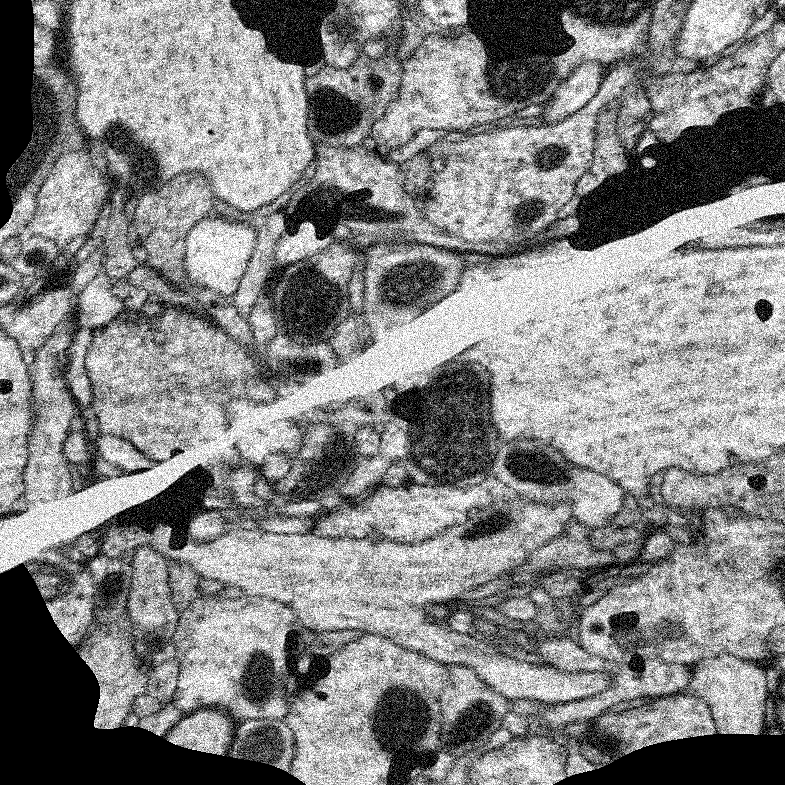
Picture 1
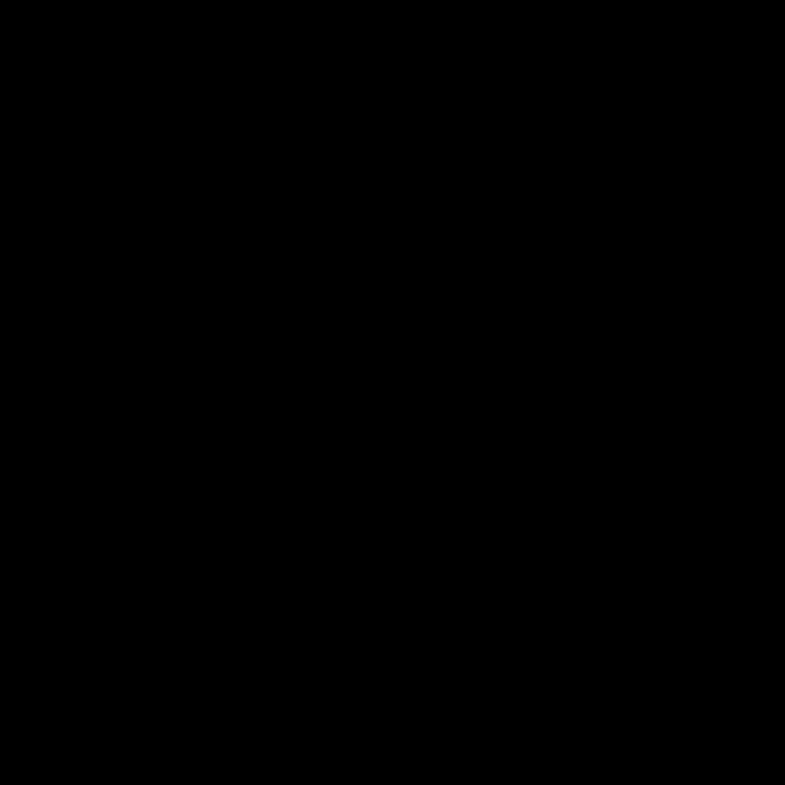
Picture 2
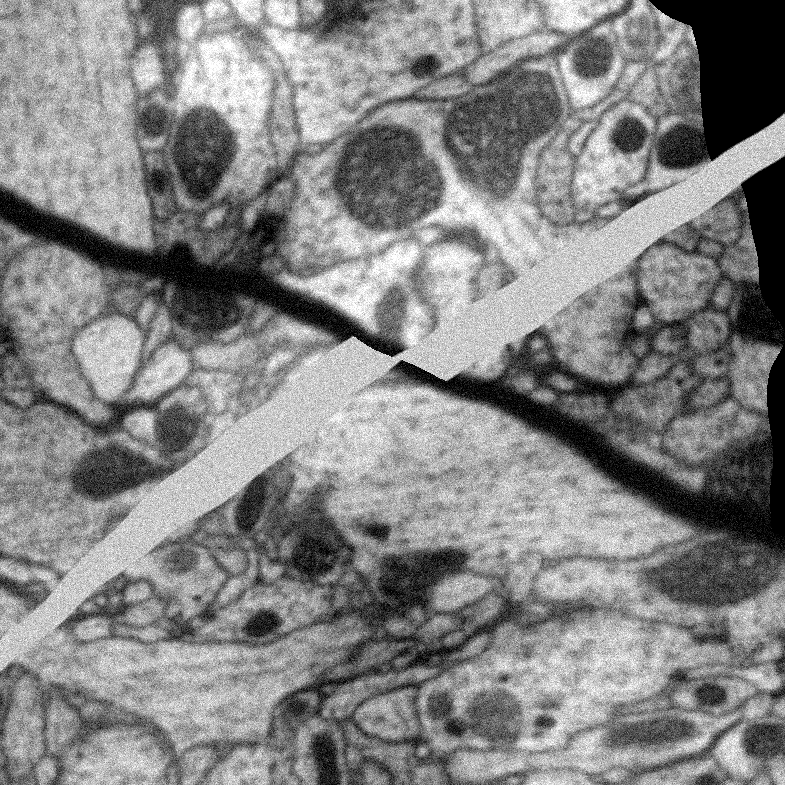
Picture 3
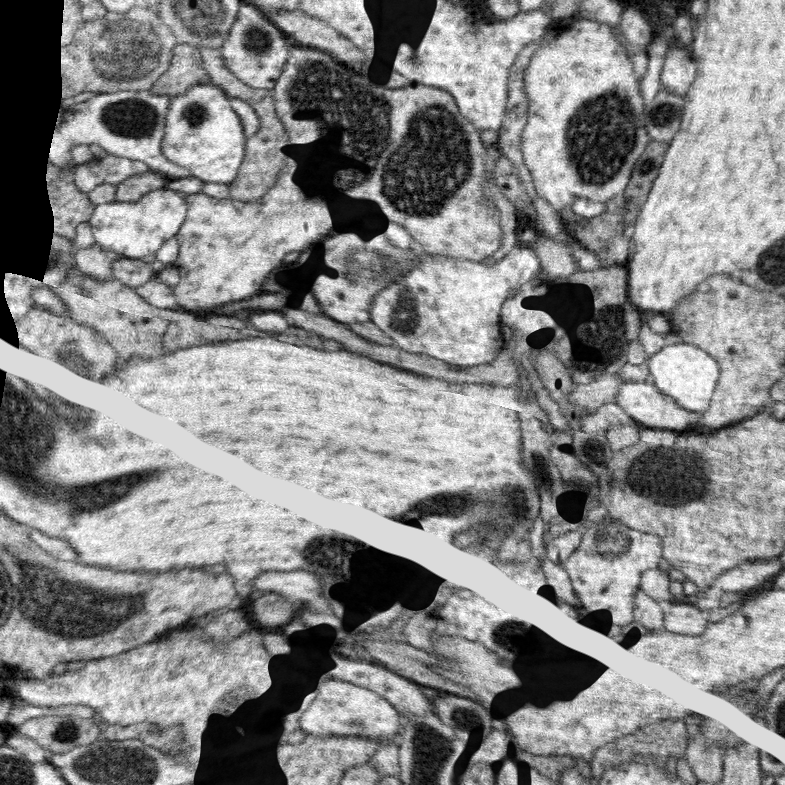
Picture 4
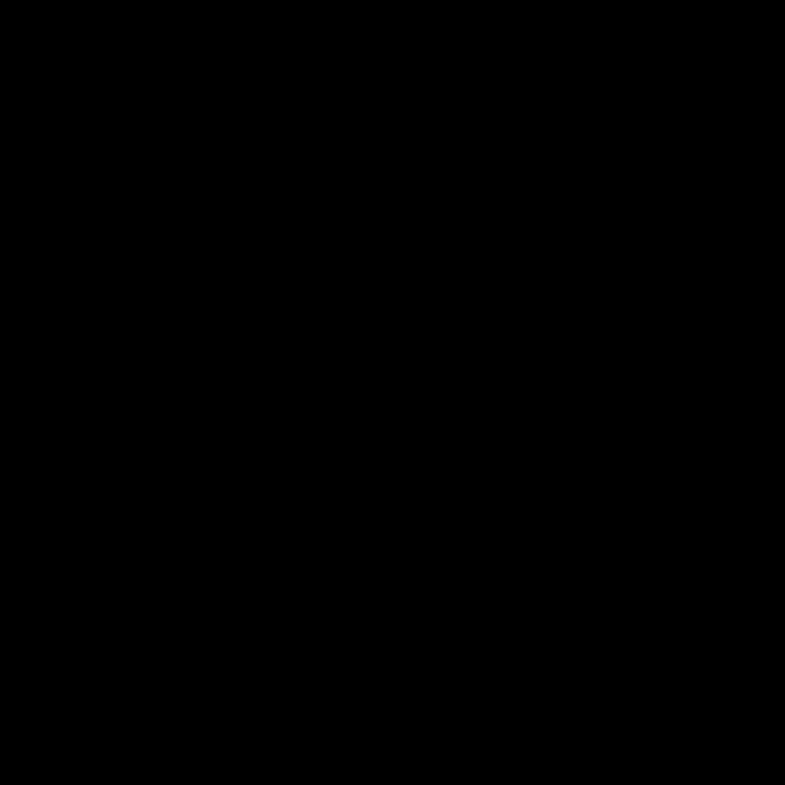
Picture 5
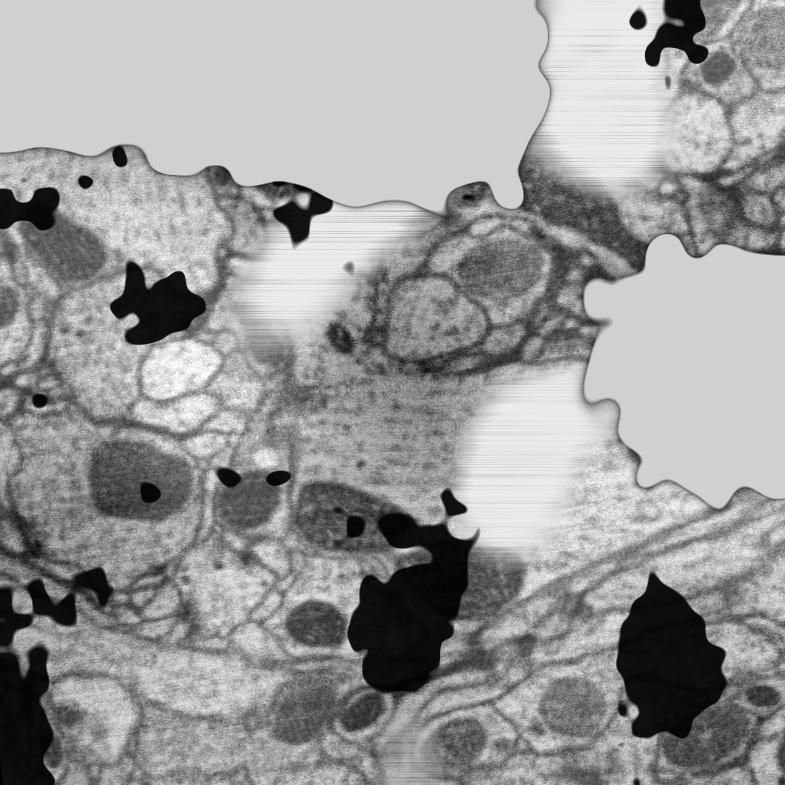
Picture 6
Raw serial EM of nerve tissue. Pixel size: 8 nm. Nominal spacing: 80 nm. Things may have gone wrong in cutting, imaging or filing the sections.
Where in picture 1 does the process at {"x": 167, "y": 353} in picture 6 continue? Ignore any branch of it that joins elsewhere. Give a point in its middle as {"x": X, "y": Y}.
{"x": 216, "y": 253}

